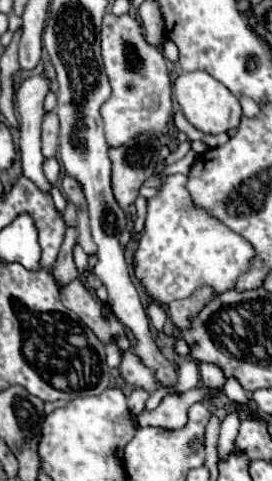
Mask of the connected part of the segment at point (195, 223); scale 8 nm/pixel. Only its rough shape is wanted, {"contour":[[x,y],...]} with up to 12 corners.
{"contour":[[148,201],[134,271],[154,301],[232,289],[248,241],[192,205]]}

